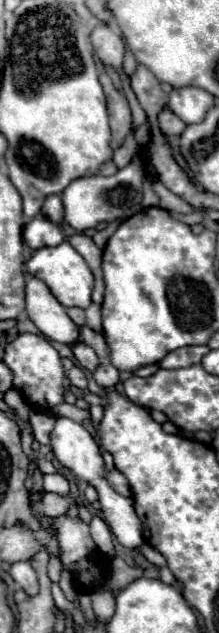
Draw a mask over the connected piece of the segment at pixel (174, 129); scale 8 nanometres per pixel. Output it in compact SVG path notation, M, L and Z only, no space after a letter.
M164 109L158 115L158 123L160 123L160 129L166 137L174 137L174 135L178 137L178 135L182 135L182 131L186 127L186 123L178 115L174 115L170 109Z

